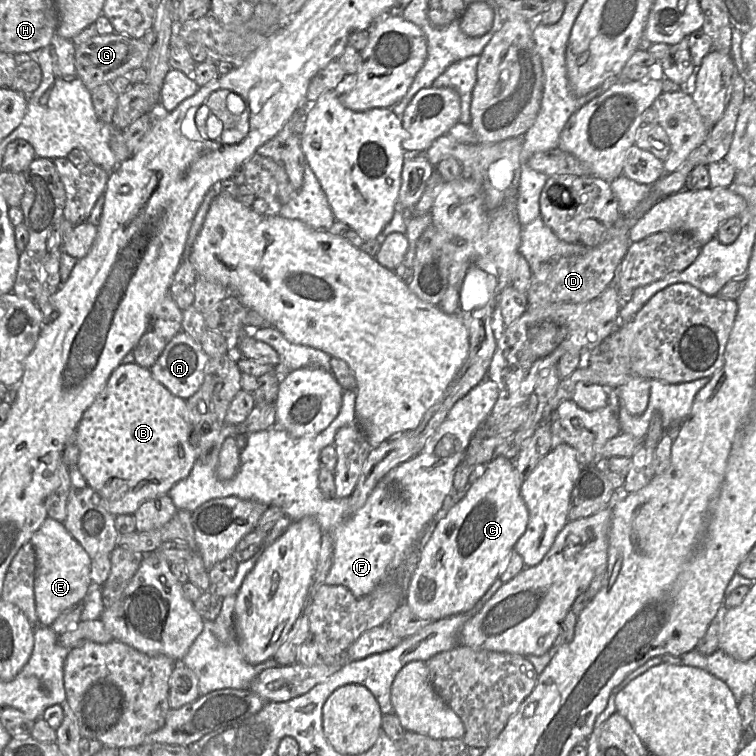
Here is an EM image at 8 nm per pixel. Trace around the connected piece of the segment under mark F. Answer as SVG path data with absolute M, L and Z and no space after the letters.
M486 378L466 396L459 399L450 409L445 420L426 442L423 450L414 458L391 469L376 485L364 505L353 515L347 517L346 498L328 498L319 488L318 475L321 467L320 453L328 445L333 445L337 431L346 425L356 423L356 392L344 390L341 409L337 417L322 432L310 437L293 437L282 428L271 428L247 435L247 445L240 453L240 469L236 476L222 481L217 476L220 453L228 437L239 434L238 426L225 423L216 444L205 460L196 461L188 477L169 490L167 495L178 510L193 512L207 501L217 498L236 497L252 500L267 507L280 508L292 522L305 517L314 518L322 532L332 534L334 539L333 563L326 577L328 585L341 585L348 588L356 597L371 593L383 580L406 564L406 555L416 550L416 541L442 507L447 495L453 491L454 474L464 458L467 447L476 431L490 414L499 395L498 386Z

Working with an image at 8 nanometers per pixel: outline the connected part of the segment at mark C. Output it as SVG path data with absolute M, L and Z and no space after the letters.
M499 456L484 466L483 474L468 485L464 497L436 525L421 550L404 594L404 601L418 617L433 622L467 612L475 607L499 578L517 541L525 532L529 519L529 511L521 496L521 485L515 461Z

